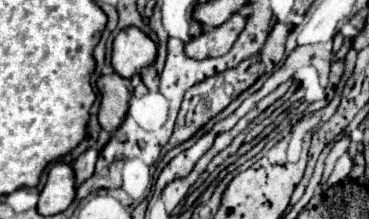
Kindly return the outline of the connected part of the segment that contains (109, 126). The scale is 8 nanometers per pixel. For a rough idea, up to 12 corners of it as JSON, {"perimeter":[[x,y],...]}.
{"perimeter":[[118,74],[98,78],[98,120],[112,134],[126,118],[132,84]]}

